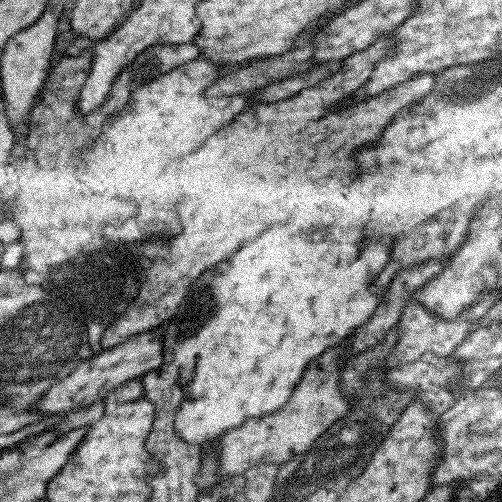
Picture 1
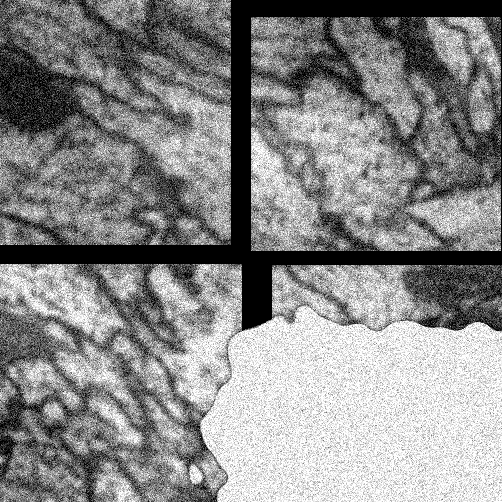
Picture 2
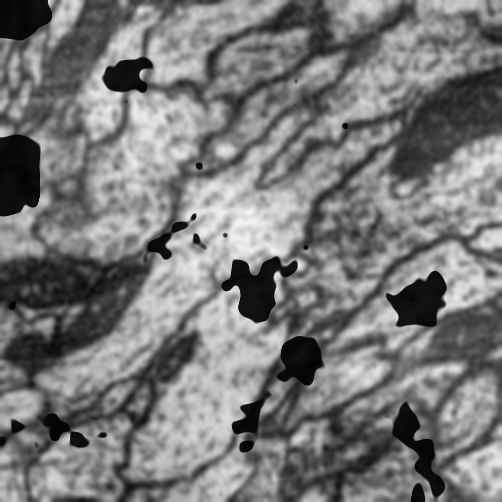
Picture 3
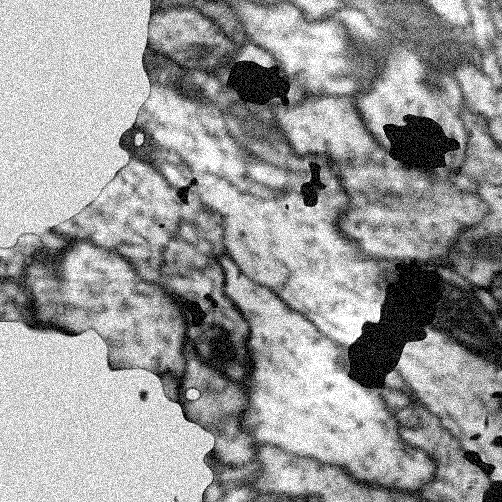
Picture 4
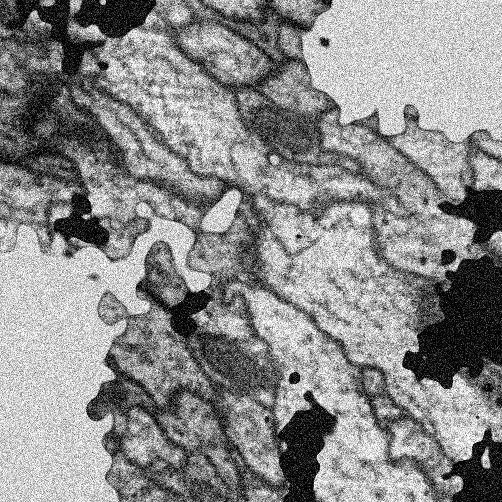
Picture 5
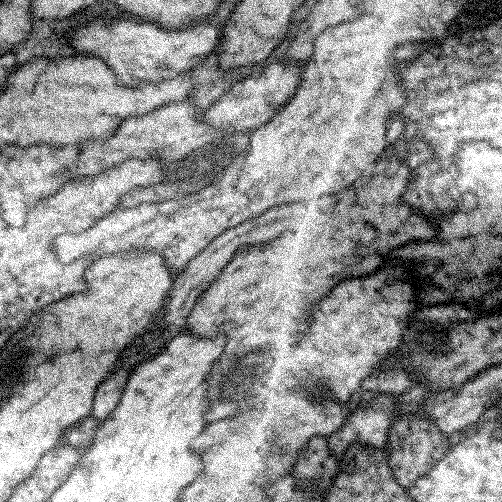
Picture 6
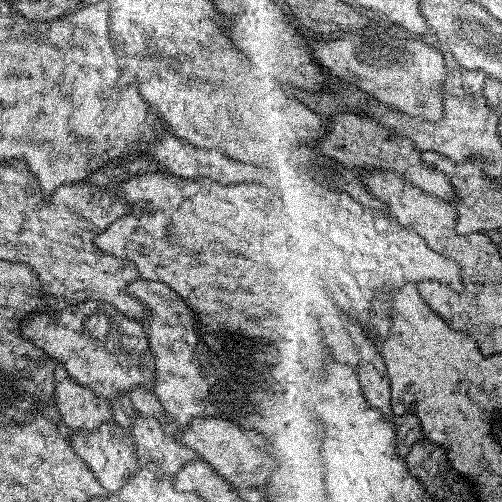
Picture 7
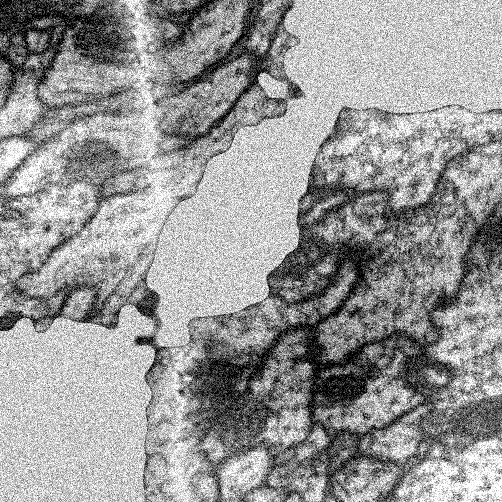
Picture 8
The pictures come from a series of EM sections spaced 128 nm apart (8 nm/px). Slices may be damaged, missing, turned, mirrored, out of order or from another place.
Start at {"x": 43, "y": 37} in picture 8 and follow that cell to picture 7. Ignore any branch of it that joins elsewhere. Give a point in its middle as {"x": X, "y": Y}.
{"x": 474, "y": 82}

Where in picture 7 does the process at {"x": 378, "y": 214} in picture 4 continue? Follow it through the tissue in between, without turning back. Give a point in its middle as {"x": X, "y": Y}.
{"x": 499, "y": 309}

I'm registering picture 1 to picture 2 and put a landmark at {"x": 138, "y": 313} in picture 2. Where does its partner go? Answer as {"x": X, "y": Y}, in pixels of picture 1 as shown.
{"x": 387, "y": 289}

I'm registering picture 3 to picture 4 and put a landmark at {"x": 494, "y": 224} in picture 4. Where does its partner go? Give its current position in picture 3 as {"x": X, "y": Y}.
{"x": 14, "y": 250}

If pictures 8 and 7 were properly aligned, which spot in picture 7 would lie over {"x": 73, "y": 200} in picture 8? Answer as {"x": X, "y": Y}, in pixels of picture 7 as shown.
{"x": 422, "y": 219}

